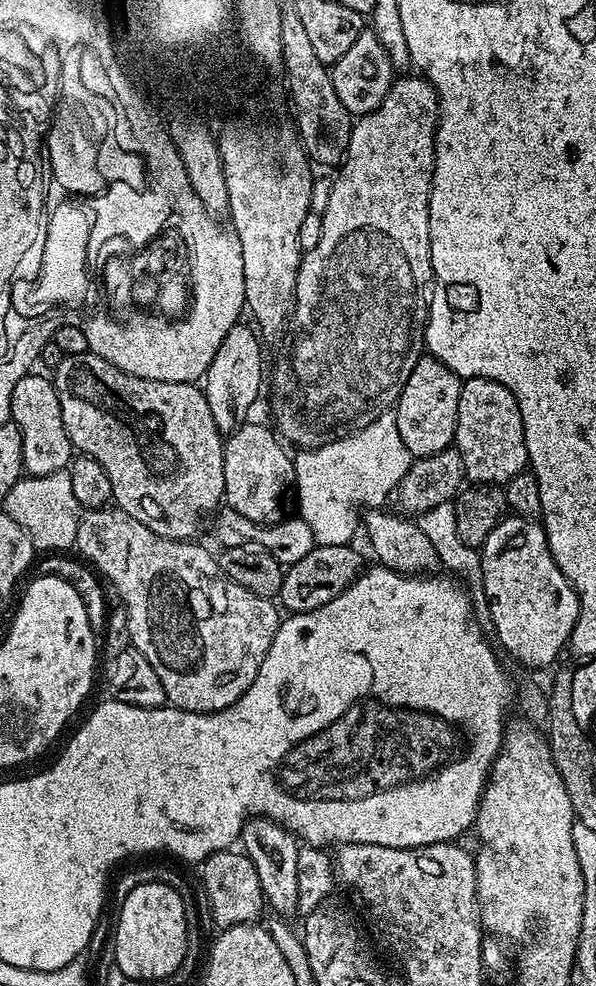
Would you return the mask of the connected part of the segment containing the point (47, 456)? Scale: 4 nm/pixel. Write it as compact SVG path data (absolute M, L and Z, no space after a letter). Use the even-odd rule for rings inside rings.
M23 376L14 386L11 423L22 430L22 454L24 472L29 476L49 476L62 472L74 459L74 449L66 434L66 422L62 422L62 406L58 402L55 383L44 376Z

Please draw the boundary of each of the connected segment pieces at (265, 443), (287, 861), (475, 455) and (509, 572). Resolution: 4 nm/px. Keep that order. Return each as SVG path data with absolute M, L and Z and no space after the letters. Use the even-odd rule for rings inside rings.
M252 423L241 424L224 441L224 500L227 507L242 514L242 518L250 518L250 522L255 524L271 526L279 524L282 519L280 507L283 506L287 496L289 499L290 489L293 487L295 478L295 466L293 457L290 452L288 454L287 450L289 451L289 449L282 443L281 437L269 425L268 429L264 424Z
M257 816L244 823L239 843L244 855L250 858L250 862L254 862L254 870L258 870L258 882L262 882L265 901L270 908L276 910L275 915L280 918L292 918L292 915L297 915L298 854L301 850L297 837L286 831L278 821Z
M481 376L467 377L461 383L454 447L462 458L465 477L476 486L503 486L510 478L514 478L529 467L522 414L518 410L518 402L514 398L514 394L510 394L510 390L506 390L506 386Z
M505 515L496 521L479 554L499 647L528 668L550 667L560 651L569 647L580 617L580 599L550 554L543 523L536 518Z

